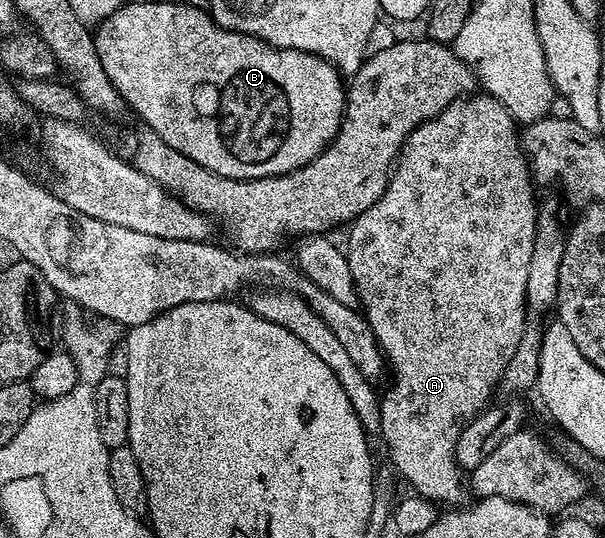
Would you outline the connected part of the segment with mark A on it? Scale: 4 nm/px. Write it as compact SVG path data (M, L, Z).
M479 91L449 103L445 111L421 123L408 135L391 170L385 195L381 195L381 199L377 199L377 203L373 203L369 211L365 211L349 225L351 234L347 237L347 245L345 244L349 271L353 271L353 283L359 292L361 312L367 318L369 327L373 327L373 335L377 335L380 350L389 366L389 378L391 377L391 386L382 390L379 402L381 423L378 436L383 437L396 471L415 488L412 490L425 500L443 507L458 506L462 502L459 500L463 497L463 489L465 493L465 473L455 462L455 444L460 428L492 400L491 392L494 389L496 391L503 381L506 365L521 342L524 325L528 324L526 283L529 280L529 261L533 256L539 215L534 188L536 186L533 184L531 167L527 163L526 153L523 152L520 126L497 98Z

